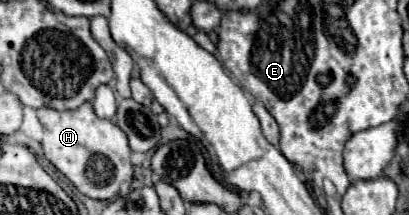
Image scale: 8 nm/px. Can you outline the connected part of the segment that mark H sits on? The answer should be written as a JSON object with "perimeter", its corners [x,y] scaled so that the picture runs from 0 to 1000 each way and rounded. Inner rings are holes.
{"perimeter":[[[203,479],[183,516],[134,516],[120,498],[90,507],[90,544],[105,581],[105,712],[110,730],[213,916],[276,926],[291,898],[301,842],[320,842],[325,767],[315,749],[320,693],[311,628],[271,563],[242,553],[227,526],[222,479]]]}

